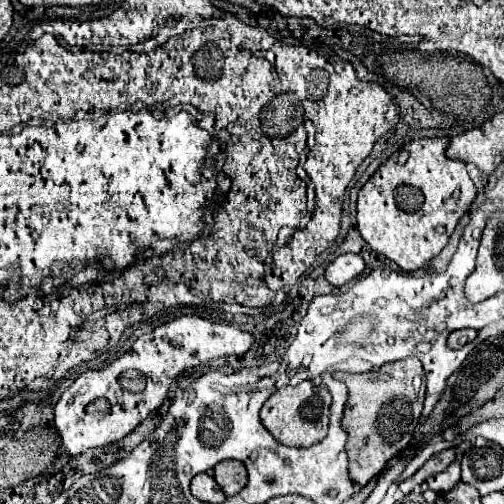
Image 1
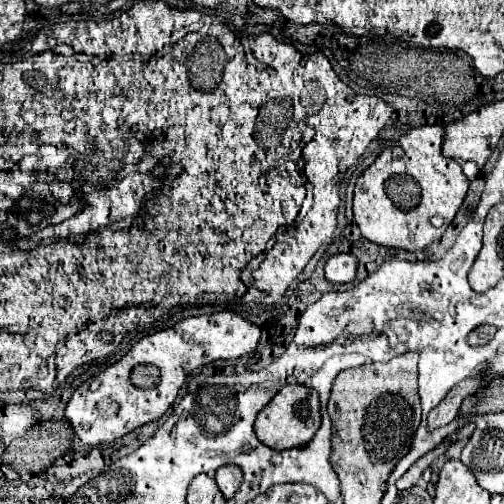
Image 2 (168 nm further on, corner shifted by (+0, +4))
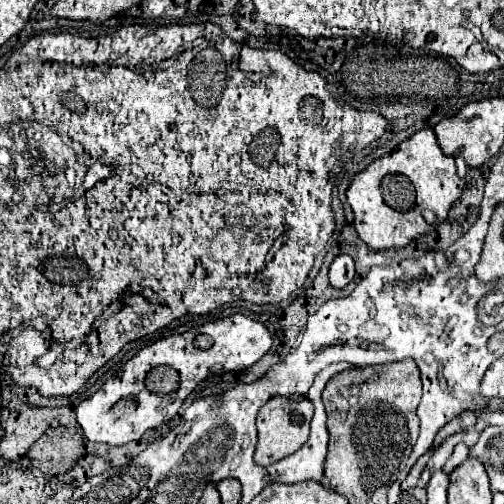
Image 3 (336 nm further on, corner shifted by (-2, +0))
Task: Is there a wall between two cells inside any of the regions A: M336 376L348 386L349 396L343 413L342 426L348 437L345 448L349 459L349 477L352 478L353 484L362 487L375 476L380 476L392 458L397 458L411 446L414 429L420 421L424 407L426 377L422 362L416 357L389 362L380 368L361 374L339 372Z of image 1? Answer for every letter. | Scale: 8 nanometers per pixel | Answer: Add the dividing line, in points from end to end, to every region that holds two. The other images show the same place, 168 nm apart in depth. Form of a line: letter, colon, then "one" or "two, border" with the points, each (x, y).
A: one

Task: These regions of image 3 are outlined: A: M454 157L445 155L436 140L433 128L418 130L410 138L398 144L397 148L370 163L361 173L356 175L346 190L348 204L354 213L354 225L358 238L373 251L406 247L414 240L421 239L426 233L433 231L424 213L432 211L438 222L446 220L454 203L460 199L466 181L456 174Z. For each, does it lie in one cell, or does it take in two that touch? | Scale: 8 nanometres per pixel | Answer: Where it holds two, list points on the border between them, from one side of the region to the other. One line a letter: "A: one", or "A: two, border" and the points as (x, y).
A: one

